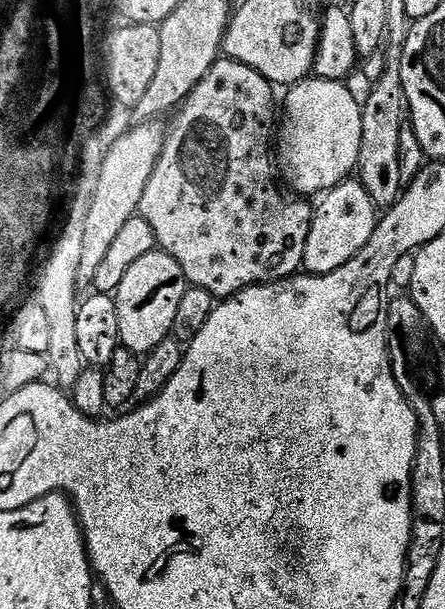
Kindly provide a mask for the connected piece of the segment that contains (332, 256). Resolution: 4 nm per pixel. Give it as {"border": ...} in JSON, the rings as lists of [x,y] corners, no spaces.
{"border":[[[357,178],[337,184],[317,201],[312,226],[308,230],[308,242],[304,242],[302,268],[311,276],[340,270],[340,266],[352,262],[352,258],[368,246],[368,238],[372,238],[372,230],[379,219],[379,209],[375,208],[372,198],[368,198],[368,192]]]}

